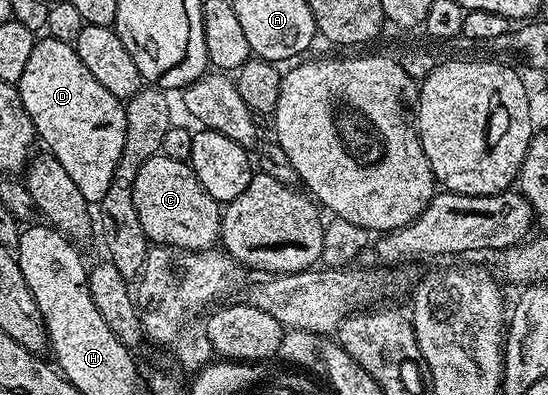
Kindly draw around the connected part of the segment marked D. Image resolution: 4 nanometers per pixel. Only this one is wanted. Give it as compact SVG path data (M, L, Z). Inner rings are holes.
M44 36L37 41L30 61L18 83L24 110L36 129L36 137L45 142L47 153L53 154L66 168L66 176L74 180L78 192L89 204L99 204L114 180L114 168L122 156L126 136L125 103L110 96L94 76L78 60L75 45Z

